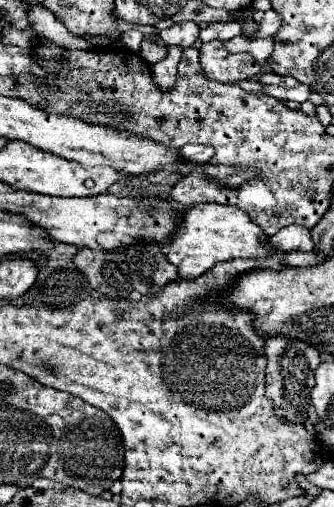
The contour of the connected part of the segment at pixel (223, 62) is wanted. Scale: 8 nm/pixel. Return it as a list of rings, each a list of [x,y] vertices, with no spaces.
[[[215,39],[203,43],[199,49],[199,61],[205,75],[221,83],[237,83],[241,79],[253,79],[259,75],[261,65],[249,53],[229,53],[225,43]]]

